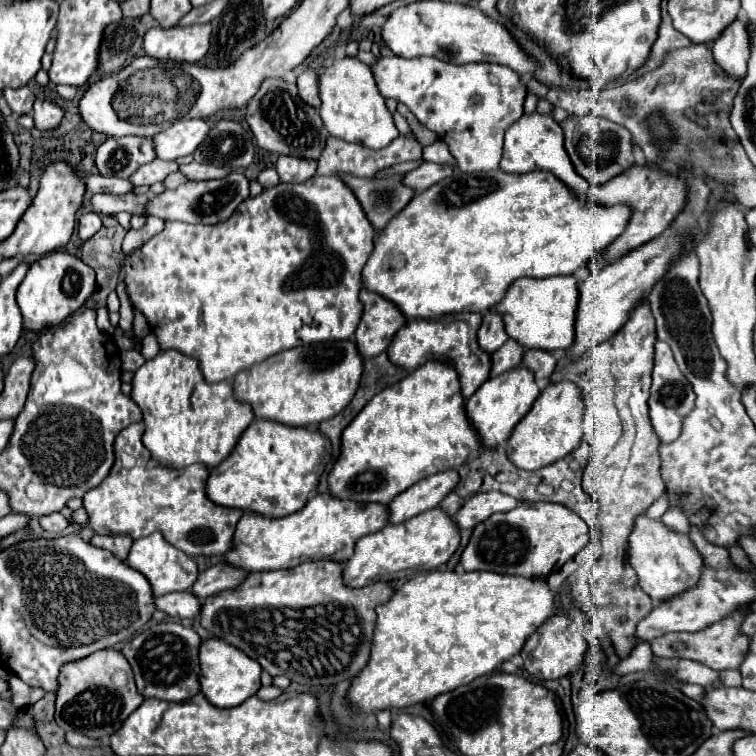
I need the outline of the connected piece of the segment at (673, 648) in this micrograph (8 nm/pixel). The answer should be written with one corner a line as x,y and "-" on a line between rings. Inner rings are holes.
740,605
738,609
734,609
732,613
728,613
724,619
712,623
710,627
696,631
696,633
668,633
660,639
654,639
652,645
652,653
660,655
660,657
682,657
682,659
692,659
692,661
700,661
704,665
708,665
714,671
722,671
722,669
740,669
744,657
748,655
748,647
752,637
744,635
740,631
744,619
746,619
746,611
750,609
748,605

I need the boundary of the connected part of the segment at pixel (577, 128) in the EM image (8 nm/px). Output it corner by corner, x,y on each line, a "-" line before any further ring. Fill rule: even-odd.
570,115
560,123
560,127
564,131
564,147
570,155
570,161
576,173
588,179
590,189
604,185
606,181
620,175
620,171
624,171
634,163
630,131
626,131
626,127
618,123
612,123
610,119
592,117
592,115
584,115
584,117

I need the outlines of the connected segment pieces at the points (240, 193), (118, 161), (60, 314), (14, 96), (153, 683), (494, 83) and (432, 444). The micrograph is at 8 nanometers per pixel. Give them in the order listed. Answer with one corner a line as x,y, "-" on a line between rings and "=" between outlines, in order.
230,173
224,179
214,181
188,181
178,189
164,191
152,197
144,209
150,217
160,217
164,221
184,221
184,223
202,223
202,225
216,225
226,221
236,207
248,197
248,179
240,173
=
126,135
120,139
106,139
98,147
96,167
104,177
130,177
138,167
154,161
152,141
144,137
=
54,251
52,255
36,259
16,291
16,301
24,317
24,329
38,333
42,329
60,325
64,319
68,319
74,311
78,311
86,303
94,287
96,287
94,271
74,255
=
18,87
18,89
4,89
4,99
12,113
16,117
32,113
32,103
34,103
34,93
28,87
=
162,621
154,623
142,633
138,633
132,641
128,641
122,649
128,659
136,687
144,697
156,697
162,701
186,701
188,697
200,691
198,685
198,647
200,637
194,629
182,627
180,623
=
382,57
372,67
380,93
396,99
450,147
458,169
464,173
498,169
506,129
524,115
526,85
516,71
494,63
452,65
432,57
=
428,361
402,381
374,395
342,433
342,455
328,475
330,493
338,499
352,499
360,503
390,503
396,495
428,475
462,467
482,451
480,435
476,435
476,429
468,423
464,403
466,399
460,391
458,373
446,361

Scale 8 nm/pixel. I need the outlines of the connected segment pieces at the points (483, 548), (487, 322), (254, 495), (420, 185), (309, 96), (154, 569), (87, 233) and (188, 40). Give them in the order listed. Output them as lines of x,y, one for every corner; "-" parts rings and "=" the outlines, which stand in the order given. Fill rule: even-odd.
520,503
514,511
494,513
474,527
472,537
462,551
460,563
466,571
494,571
546,579
554,567
574,557
590,541
586,521
572,509
558,503
=
486,311
482,327
478,331
478,343
482,345
482,349
492,353
492,351
496,351
496,347
502,347
506,343
506,339
508,339
508,335
504,329
502,315
498,315
496,311
=
254,419
248,425
248,429
242,433
240,441
236,443
228,459
224,459
218,467
210,471
210,477
206,483
208,497
218,505
254,511
264,517
284,517
284,515
296,513
308,503
310,495
318,489
320,475
324,473
324,467
320,465
326,463
326,455
330,451
332,451
330,439
324,433
320,433
316,427
290,427
278,421
=
422,163
418,169
404,175
404,185
412,187
414,191
426,191
434,183
454,175
454,165
438,165
438,163
=
302,71
298,75
298,83
296,83
298,85
298,97
314,109
320,107
320,97
316,91
316,77
318,77
316,71
=
152,533
148,537
142,537
138,541
134,541
130,555
128,555
128,565
134,567
136,571
140,571
142,575
146,575
146,579
152,585
152,591
156,597
172,593
172,591
186,591
192,587
192,583
198,577
198,565
196,561
186,555
184,551
178,551
174,545
170,545
162,533
=
84,213
78,221
78,235
82,241
92,239
102,229
102,221
96,213
=
210,25
190,27
152,27
144,35
144,51
154,59
200,61
210,45

